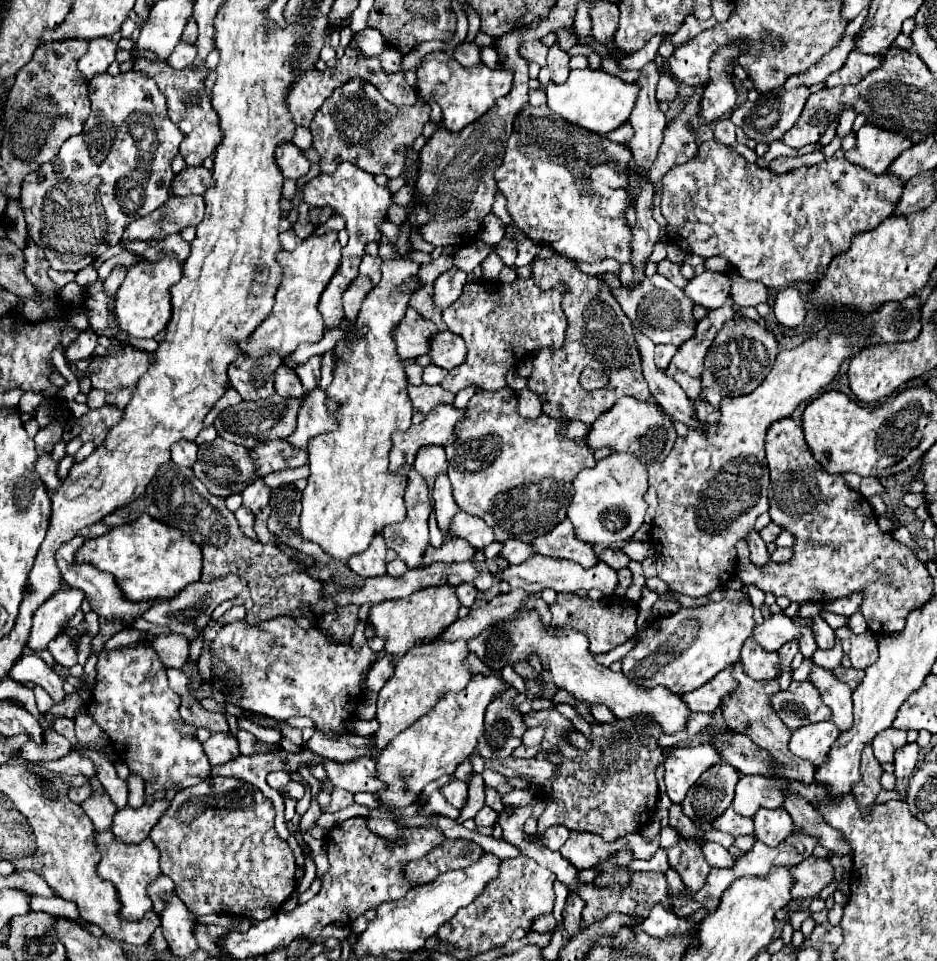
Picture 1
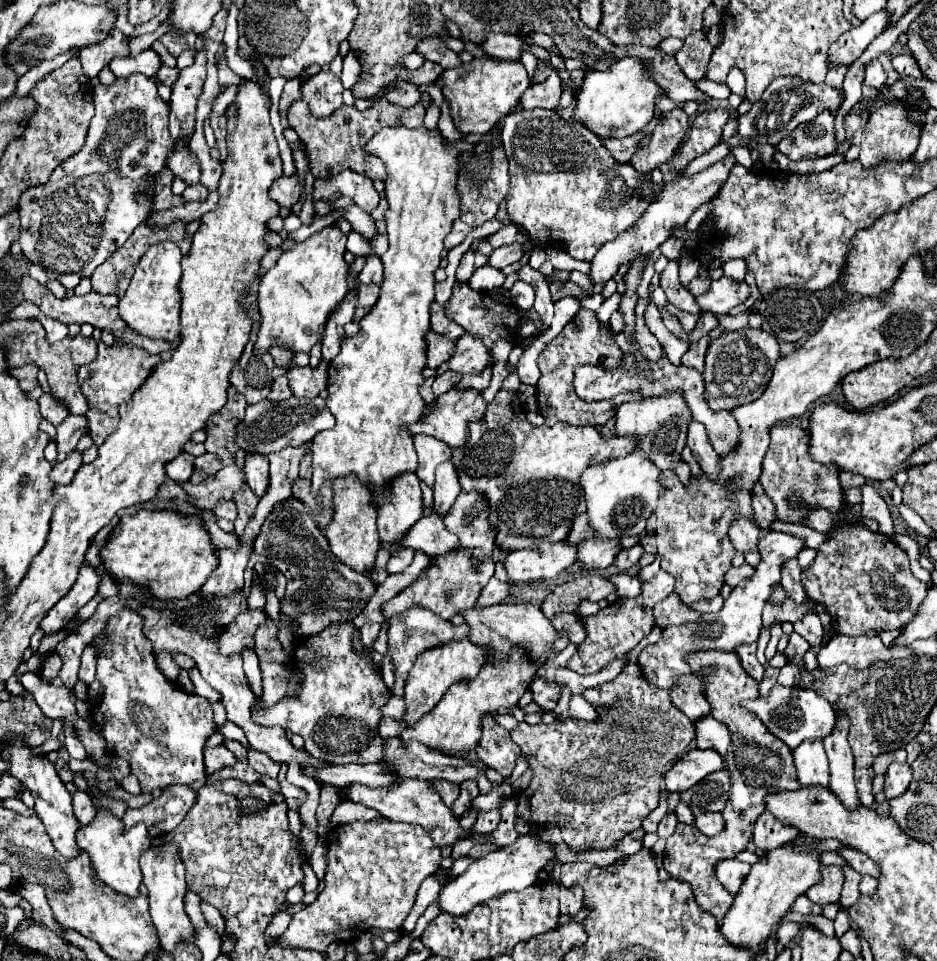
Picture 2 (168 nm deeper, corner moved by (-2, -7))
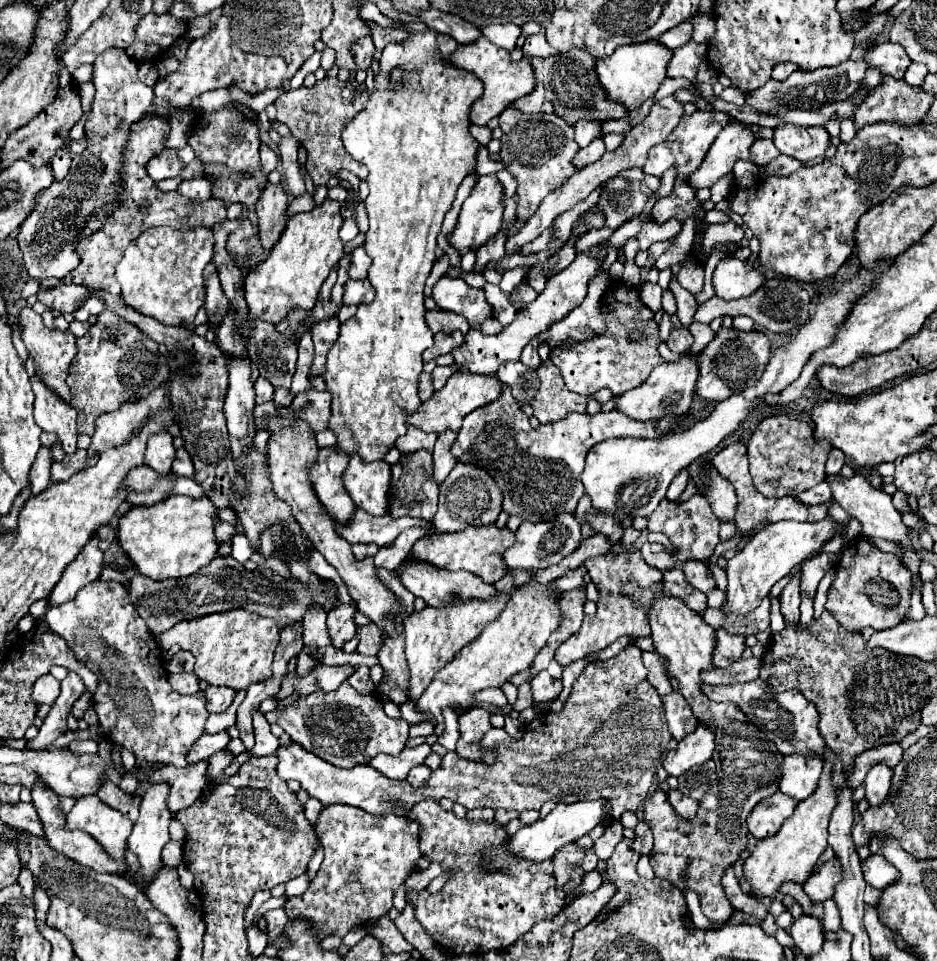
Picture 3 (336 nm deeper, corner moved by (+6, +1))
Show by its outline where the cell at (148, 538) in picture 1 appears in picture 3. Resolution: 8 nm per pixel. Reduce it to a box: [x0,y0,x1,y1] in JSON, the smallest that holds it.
[119,496,217,580]

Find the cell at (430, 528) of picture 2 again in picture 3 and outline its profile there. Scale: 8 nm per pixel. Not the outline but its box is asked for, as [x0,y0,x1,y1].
[337,508,435,546]

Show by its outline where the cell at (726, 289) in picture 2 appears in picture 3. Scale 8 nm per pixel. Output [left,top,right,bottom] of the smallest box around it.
[713,258,765,300]

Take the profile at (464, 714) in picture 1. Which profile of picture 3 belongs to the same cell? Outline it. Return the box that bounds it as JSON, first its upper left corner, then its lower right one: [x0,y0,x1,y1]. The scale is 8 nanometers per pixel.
[417,582,559,724]

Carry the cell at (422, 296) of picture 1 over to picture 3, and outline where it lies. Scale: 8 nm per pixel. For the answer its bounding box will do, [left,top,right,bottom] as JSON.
[425,310,469,334]

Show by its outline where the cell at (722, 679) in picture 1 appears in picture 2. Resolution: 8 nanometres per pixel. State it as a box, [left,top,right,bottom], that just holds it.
[669,676,709,720]

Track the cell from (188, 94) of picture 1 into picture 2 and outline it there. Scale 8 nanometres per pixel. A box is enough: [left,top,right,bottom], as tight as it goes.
[165,148,201,184]

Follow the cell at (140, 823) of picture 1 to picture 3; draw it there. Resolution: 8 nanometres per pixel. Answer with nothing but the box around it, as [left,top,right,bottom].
[149,762,209,812]

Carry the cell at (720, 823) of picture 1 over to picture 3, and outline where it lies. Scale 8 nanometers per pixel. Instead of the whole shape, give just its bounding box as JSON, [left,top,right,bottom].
[667,790,699,820]

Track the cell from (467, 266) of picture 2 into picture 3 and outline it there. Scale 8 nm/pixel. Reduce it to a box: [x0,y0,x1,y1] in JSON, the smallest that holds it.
[449,174,503,254]

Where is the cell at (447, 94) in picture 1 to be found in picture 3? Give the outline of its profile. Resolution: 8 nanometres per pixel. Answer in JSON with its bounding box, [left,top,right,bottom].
[449,38,535,126]

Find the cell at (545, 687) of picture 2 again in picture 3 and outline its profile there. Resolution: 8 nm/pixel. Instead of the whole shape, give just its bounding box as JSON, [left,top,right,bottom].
[531,670,561,702]

